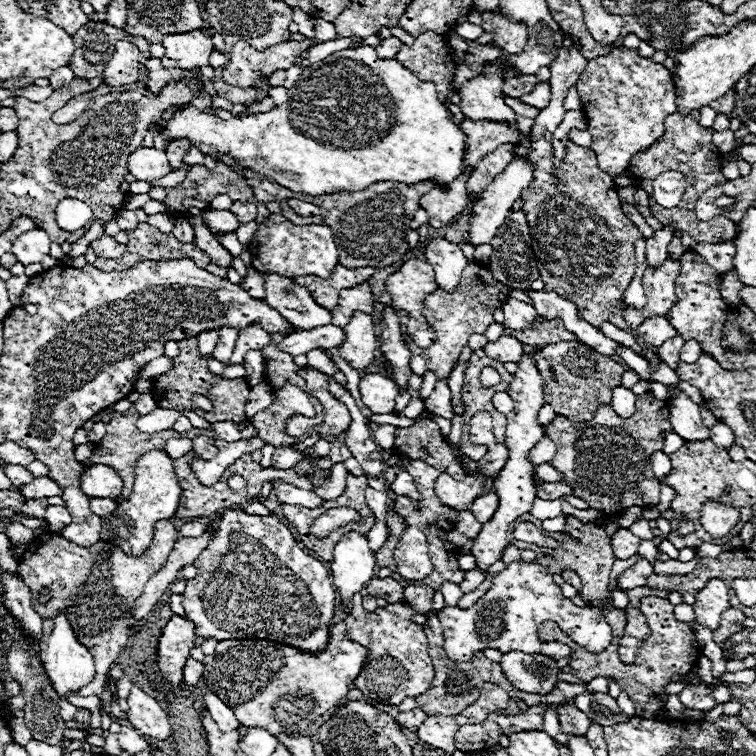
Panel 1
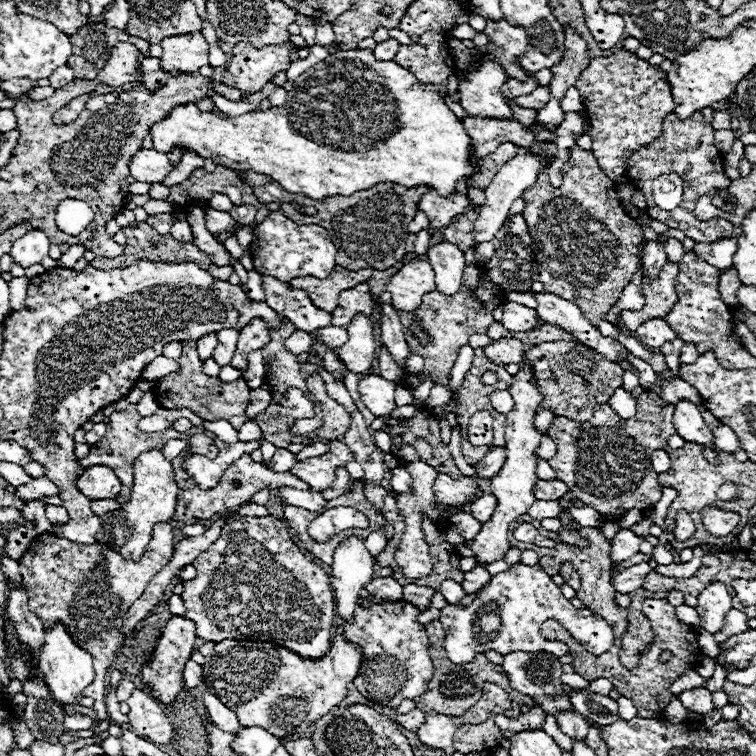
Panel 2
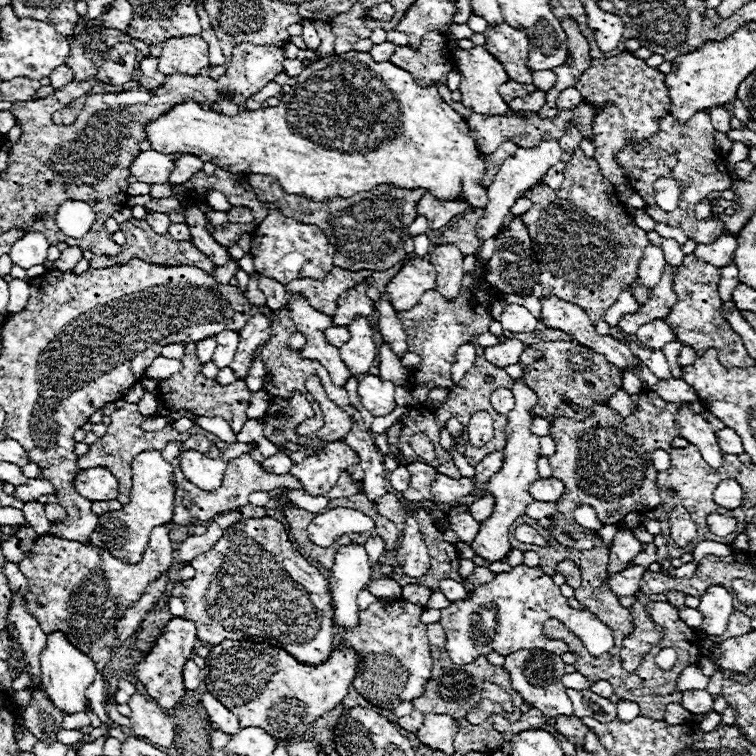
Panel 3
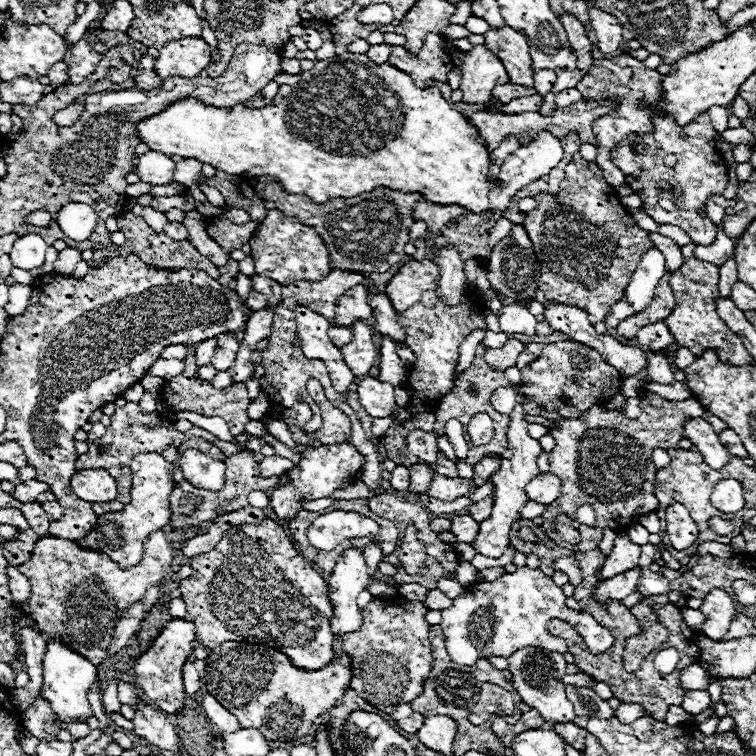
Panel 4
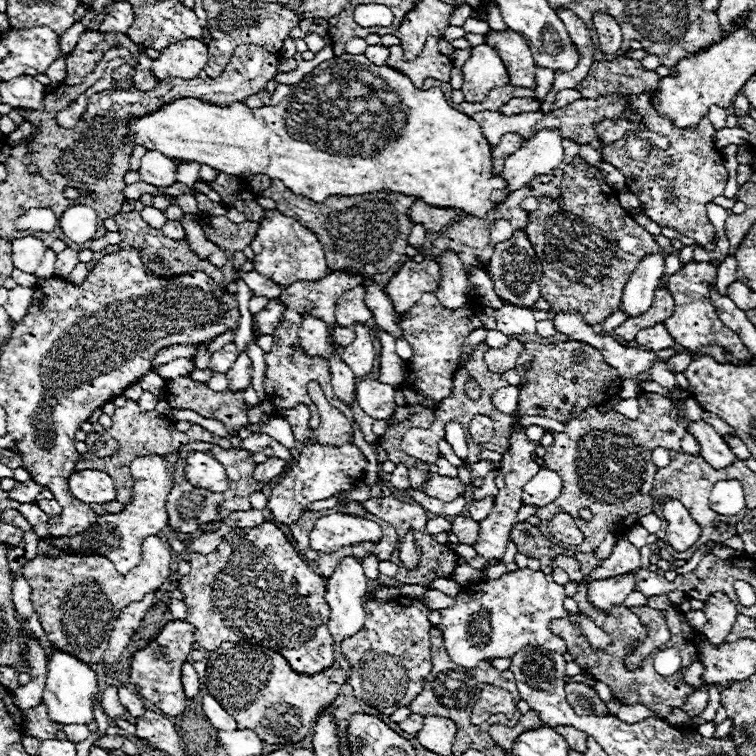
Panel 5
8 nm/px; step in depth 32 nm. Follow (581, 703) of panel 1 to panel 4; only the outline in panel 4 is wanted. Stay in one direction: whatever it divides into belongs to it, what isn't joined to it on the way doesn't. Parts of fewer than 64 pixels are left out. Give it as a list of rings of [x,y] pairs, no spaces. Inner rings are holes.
[[[566,686],[566,696],[572,702],[576,716],[598,716],[598,718],[612,718],[614,716],[608,702],[602,700],[592,688]]]

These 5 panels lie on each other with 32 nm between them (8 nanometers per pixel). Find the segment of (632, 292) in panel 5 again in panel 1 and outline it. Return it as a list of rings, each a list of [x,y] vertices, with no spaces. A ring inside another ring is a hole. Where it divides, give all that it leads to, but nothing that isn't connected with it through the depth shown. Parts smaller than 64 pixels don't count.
[[[666,226],[664,230],[658,230],[654,234],[654,238],[646,240],[646,262],[648,262],[648,266],[658,268],[664,264],[664,260],[668,258],[666,246],[670,240],[672,240],[672,228],[670,226]]]

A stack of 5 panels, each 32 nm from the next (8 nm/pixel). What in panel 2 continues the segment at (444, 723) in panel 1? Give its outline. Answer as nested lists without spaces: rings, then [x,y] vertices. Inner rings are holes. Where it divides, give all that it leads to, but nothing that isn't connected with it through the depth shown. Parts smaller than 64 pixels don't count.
[[[426,714],[424,724],[416,732],[420,742],[444,750],[446,754],[454,752],[454,734],[458,730],[458,722],[454,716],[444,716],[444,714]]]

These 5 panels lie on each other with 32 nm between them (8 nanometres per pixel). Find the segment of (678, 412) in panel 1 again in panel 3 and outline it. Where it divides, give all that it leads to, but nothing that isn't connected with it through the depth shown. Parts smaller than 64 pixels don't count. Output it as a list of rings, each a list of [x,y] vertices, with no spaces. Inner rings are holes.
[[[682,408],[678,414],[678,424],[682,430],[682,438],[686,438],[694,446],[698,446],[702,452],[702,458],[710,466],[720,468],[724,464],[726,452],[722,452],[722,448],[718,446],[714,430],[710,428],[710,424],[700,414],[692,414],[692,412],[686,412]]]

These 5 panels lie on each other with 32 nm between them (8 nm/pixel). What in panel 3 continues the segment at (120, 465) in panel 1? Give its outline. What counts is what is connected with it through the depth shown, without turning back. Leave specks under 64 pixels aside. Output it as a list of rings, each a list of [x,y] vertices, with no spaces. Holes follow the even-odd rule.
[[[128,402],[124,408],[118,408],[110,418],[112,418],[112,422],[110,422],[106,434],[104,434],[102,438],[98,438],[94,444],[90,444],[88,454],[80,456],[77,460],[77,465],[80,470],[92,468],[92,466],[104,466],[104,468],[112,470],[112,472],[114,472],[114,478],[118,480],[118,498],[116,498],[116,500],[118,500],[120,504],[130,502],[130,488],[132,488],[130,462],[132,462],[138,454],[150,452],[150,450],[162,452],[168,442],[186,442],[186,440],[188,440],[190,436],[194,436],[194,434],[202,434],[202,436],[206,436],[206,438],[209,438],[213,443],[220,440],[214,434],[205,431],[198,425],[194,425],[190,430],[184,432],[184,434],[182,434],[182,432],[176,432],[172,424],[170,424],[170,426],[164,426],[162,430],[146,432],[146,430],[140,428],[140,424],[142,424],[148,416],[140,414],[138,404],[130,404],[130,402]]]

